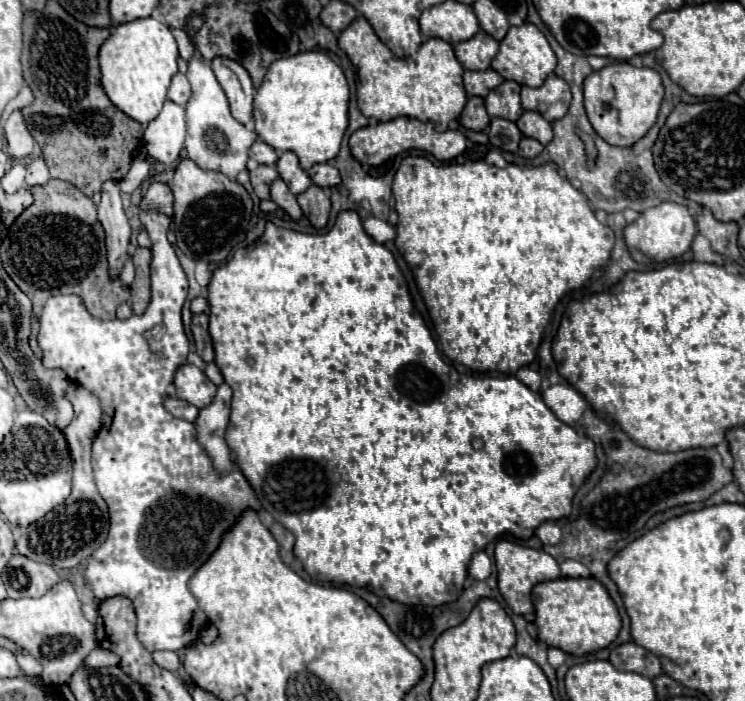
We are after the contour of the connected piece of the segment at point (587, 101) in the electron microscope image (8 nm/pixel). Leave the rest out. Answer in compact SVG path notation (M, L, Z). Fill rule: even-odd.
M628 62L610 64L584 80L584 108L596 134L612 146L634 146L658 118L664 98L662 78L652 68L636 68Z

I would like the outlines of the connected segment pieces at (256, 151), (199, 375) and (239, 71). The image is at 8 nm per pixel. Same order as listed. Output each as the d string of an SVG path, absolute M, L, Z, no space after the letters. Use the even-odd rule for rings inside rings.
M254 142L250 148L250 158L256 160L258 164L274 166L278 160L278 152L272 146L268 146L266 142Z
M182 364L174 378L176 396L194 404L196 408L206 408L216 396L216 384L194 364Z
M216 56L216 60L212 60L212 70L230 102L232 116L240 124L250 122L254 112L252 108L254 86L246 68L242 64L236 64L236 60L228 60L226 56Z

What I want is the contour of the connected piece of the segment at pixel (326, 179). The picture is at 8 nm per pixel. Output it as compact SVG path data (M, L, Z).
M316 164L308 170L308 176L312 178L312 182L316 186L322 186L322 188L332 188L332 186L338 186L340 184L340 172L338 168L330 166L330 164Z

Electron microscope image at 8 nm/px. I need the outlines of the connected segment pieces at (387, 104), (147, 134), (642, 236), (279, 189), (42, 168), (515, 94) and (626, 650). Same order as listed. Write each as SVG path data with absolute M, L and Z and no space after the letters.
M358 16L338 38L340 48L352 60L358 74L358 108L366 118L392 120L398 116L430 122L438 132L446 132L448 124L460 116L466 104L462 84L464 68L456 60L452 46L440 38L426 40L420 50L408 58L396 58L386 44L374 34L364 16Z
M172 100L164 102L162 112L144 130L144 148L148 156L166 166L180 162L186 138L186 112Z
M662 202L660 206L648 208L640 214L640 218L632 224L628 224L624 228L624 238L628 248L636 248L629 250L631 256L637 257L637 252L642 252L644 256L648 256L656 263L671 261L675 258L680 258L684 252L690 250L694 236L698 234L696 222L692 218L692 214L688 212L686 206L676 204L676 202Z
M280 178L274 180L274 182L270 184L270 194L272 194L272 200L290 214L290 218L294 218L294 220L300 220L300 218L302 218L302 210L300 210L300 206L298 206L298 200L296 200L296 196L288 190L288 186L284 184L284 180L280 180Z
M42 156L34 158L26 170L28 170L28 174L26 174L28 186L44 186L50 180L50 172L48 172L48 166Z
M506 80L486 96L486 110L490 116L518 120L522 114L520 106L520 84Z
M626 642L626 644L616 646L610 652L610 662L618 670L636 672L646 678L656 678L658 674L662 674L660 660L652 652L648 652L646 648L638 646L636 642Z

